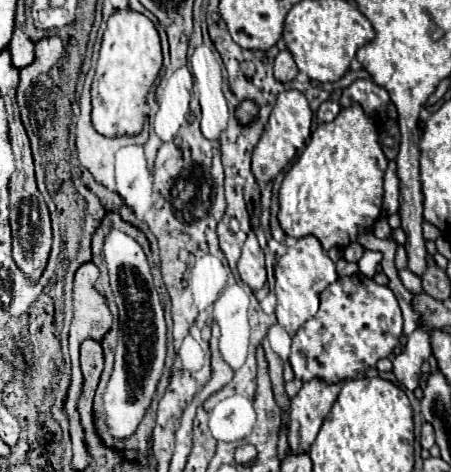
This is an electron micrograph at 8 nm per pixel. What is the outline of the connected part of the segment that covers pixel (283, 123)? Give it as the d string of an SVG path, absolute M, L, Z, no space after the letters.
M286 89L286 91L278 93L276 105L270 113L270 119L264 127L264 133L252 153L254 177L258 179L258 183L272 181L296 157L300 147L304 147L306 139L310 137L310 125L312 125L312 111L310 111L306 97L296 89Z

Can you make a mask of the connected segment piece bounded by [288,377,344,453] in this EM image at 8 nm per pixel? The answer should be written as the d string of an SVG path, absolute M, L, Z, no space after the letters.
M310 379L302 385L300 393L290 401L290 433L288 443L294 453L308 451L316 439L320 425L332 403L336 401L344 381L326 383L324 379Z

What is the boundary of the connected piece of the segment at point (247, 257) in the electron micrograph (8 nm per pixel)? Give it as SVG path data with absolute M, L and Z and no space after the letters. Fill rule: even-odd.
M252 231L242 247L242 255L238 259L238 273L242 281L252 289L258 291L266 283L266 269L264 269L264 251L258 245L256 233Z

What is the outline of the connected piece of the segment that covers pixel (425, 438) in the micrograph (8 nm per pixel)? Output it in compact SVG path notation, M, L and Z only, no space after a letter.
M424 421L424 423L422 423L420 445L422 445L422 449L430 449L430 447L434 445L434 427L432 427L428 421Z

